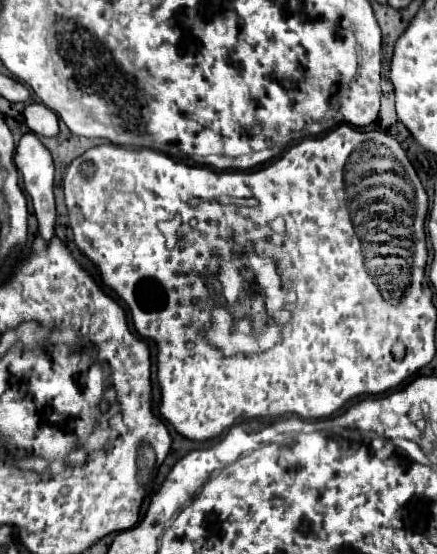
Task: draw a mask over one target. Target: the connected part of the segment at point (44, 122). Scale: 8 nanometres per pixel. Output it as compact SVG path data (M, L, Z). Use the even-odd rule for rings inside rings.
M30 103L24 109L24 119L30 131L40 137L54 137L58 133L58 117L42 103Z

